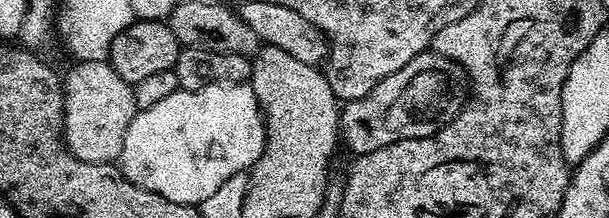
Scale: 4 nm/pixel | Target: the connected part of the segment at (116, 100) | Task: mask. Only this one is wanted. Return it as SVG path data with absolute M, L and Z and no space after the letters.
M80 60L72 63L63 82L63 143L85 162L110 164L118 161L125 132L136 114L135 89L104 61Z

